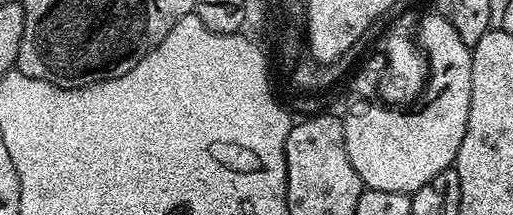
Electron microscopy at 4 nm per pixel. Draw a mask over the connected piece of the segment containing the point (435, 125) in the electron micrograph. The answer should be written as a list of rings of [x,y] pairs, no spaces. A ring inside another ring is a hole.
[[[425,16],[419,21],[419,27],[429,40],[429,52],[433,52],[433,84],[420,110],[413,112],[413,116],[401,116],[401,112],[353,104],[355,112],[343,112],[347,154],[365,188],[412,194],[419,186],[431,182],[435,174],[454,167],[459,142],[463,142],[467,114],[471,110],[473,53],[470,45],[459,38],[455,26],[442,16]]]

